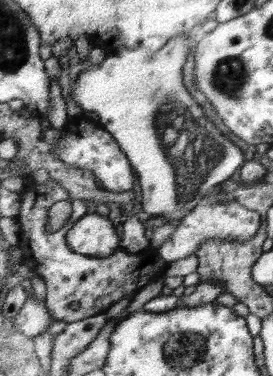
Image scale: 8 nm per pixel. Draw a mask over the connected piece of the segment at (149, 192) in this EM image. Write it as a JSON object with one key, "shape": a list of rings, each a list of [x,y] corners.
{"shape":[[[181,33],[158,49],[158,53],[150,53],[146,57],[144,49],[118,49],[116,55],[107,55],[100,64],[86,64],[86,69],[78,74],[73,83],[72,99],[85,112],[94,112],[99,117],[100,125],[112,134],[119,142],[120,148],[129,158],[133,169],[139,176],[142,189],[142,211],[151,217],[164,215],[169,222],[179,223],[183,217],[203,199],[219,183],[223,183],[248,163],[248,153],[244,153],[244,145],[236,145],[216,121],[208,119],[208,109],[196,101],[196,93],[188,89],[188,81],[184,81],[182,65],[188,57],[188,48],[195,43],[193,34]]]}

